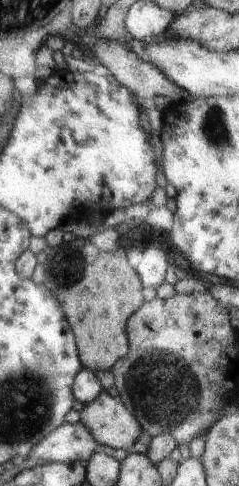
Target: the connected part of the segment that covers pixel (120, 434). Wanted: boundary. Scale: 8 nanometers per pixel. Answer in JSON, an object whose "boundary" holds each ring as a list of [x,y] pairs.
{"boundary":[[[102,390],[94,401],[85,406],[80,422],[90,428],[101,448],[109,445],[115,450],[131,451],[144,432],[139,420],[128,411],[123,400],[112,397],[106,390]]]}

